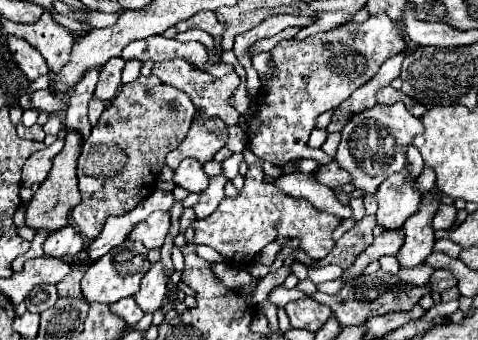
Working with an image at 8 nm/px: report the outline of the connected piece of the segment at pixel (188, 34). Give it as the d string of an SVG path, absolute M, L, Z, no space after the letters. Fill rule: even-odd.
M188 30L183 33L178 33L174 38L180 42L199 41L206 46L210 54L215 56L221 56L223 52L221 49L215 48L213 37L202 30Z

